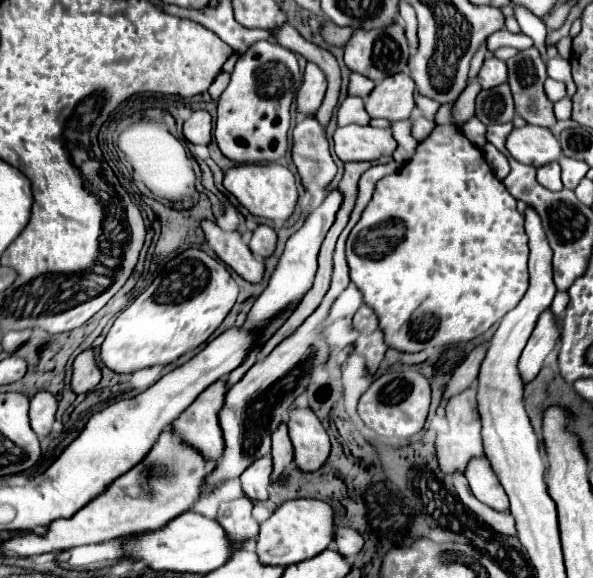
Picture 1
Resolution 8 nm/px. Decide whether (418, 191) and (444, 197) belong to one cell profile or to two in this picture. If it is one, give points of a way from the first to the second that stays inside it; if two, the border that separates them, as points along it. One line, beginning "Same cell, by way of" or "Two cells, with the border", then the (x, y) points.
Same cell, by way of (435, 200)

